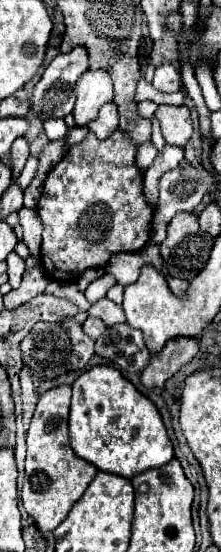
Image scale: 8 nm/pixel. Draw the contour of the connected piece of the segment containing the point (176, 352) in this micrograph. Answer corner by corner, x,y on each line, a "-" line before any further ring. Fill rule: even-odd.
173,339
163,351
151,357
149,367
141,373
141,383
149,389
163,389
165,381
171,379
183,365
187,365
199,351
199,343
195,339

